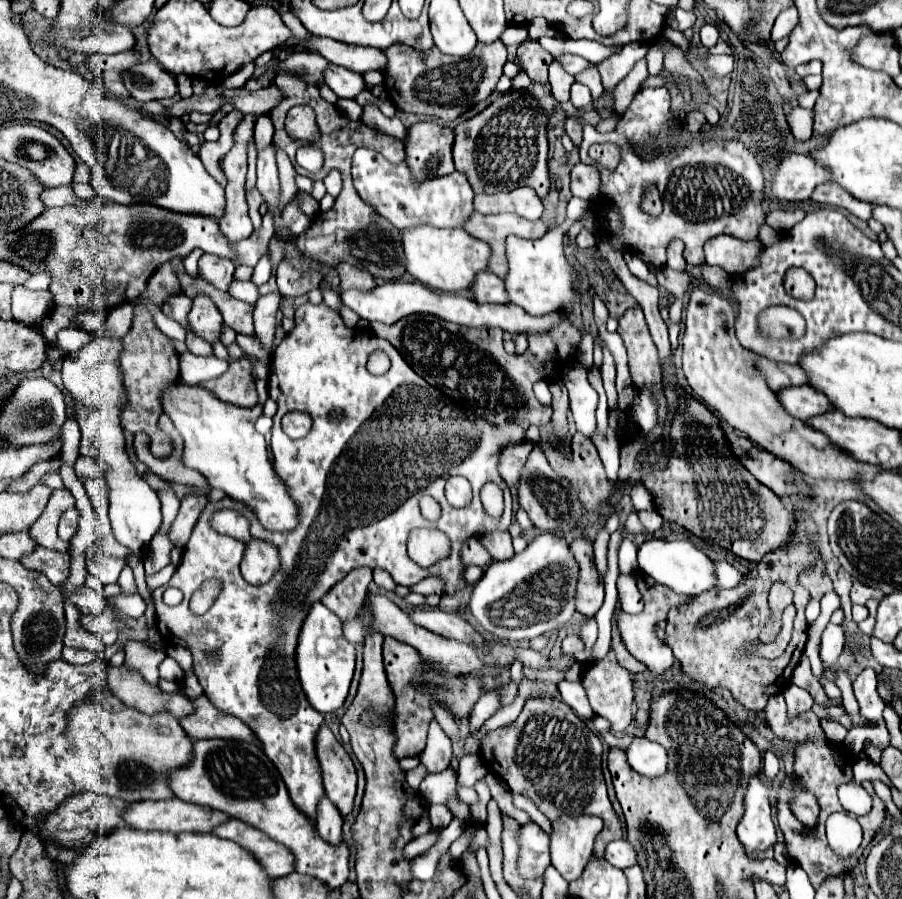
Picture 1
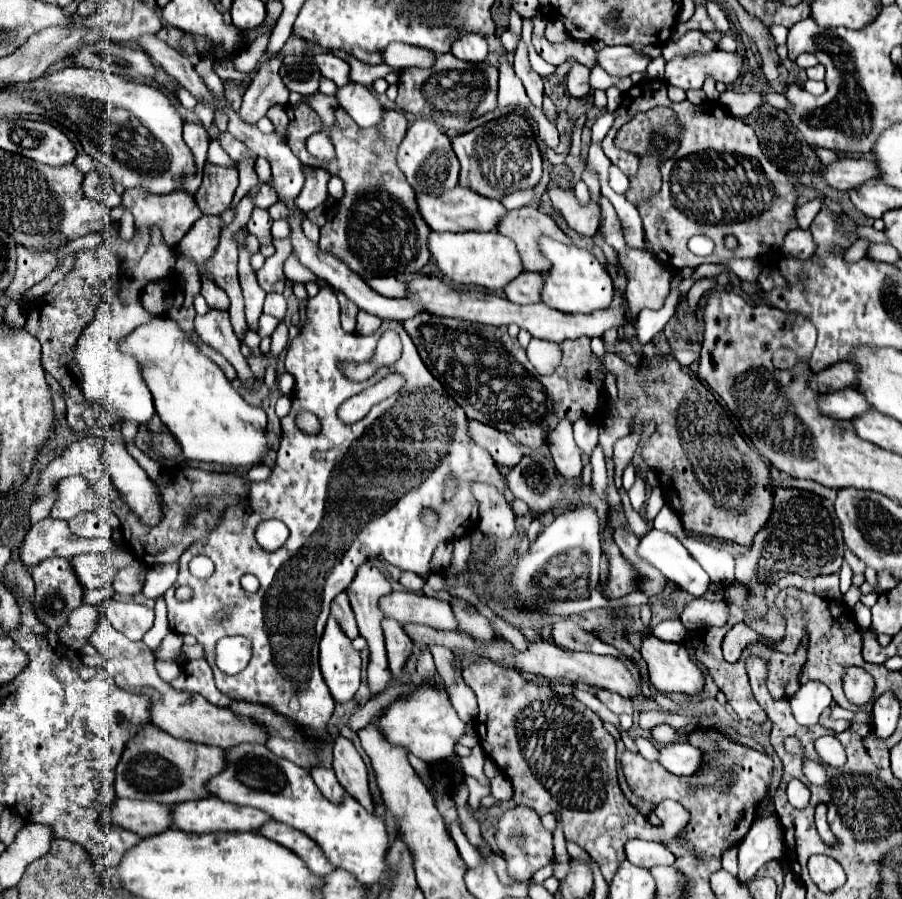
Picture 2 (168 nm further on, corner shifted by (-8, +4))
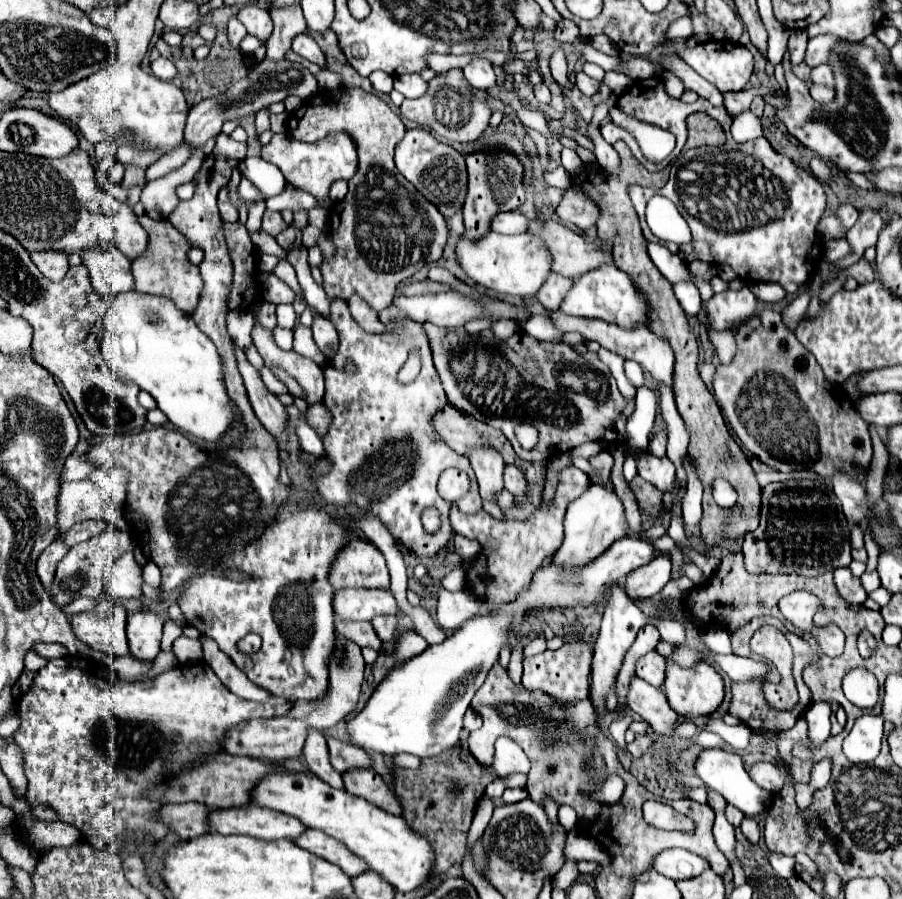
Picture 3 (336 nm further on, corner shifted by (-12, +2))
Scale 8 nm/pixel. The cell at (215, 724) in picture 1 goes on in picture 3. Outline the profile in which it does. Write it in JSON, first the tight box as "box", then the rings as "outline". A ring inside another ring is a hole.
{"box":[326,736,372,774],"outline":[[[328,736],[326,742],[328,742],[328,750],[330,750],[330,762],[340,774],[344,774],[352,768],[372,768],[372,758],[358,746],[340,742],[332,736]]]}

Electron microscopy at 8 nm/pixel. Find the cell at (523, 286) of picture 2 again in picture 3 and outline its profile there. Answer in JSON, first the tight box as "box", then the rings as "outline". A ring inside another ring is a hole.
{"box":[534,274,572,310],"outline":[[[550,274],[548,280],[544,282],[544,286],[540,288],[540,292],[534,296],[546,310],[558,310],[564,296],[568,294],[568,290],[572,288],[572,278],[564,278],[560,274]]]}

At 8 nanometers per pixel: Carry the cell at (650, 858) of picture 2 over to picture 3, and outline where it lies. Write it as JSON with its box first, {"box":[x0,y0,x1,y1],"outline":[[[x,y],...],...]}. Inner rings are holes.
{"box":[654,848,710,880],"outline":[[[682,848],[664,850],[654,860],[654,870],[668,876],[668,878],[674,878],[674,880],[696,878],[708,868],[710,868],[710,864],[704,858],[700,858],[688,850],[682,850]]]}

